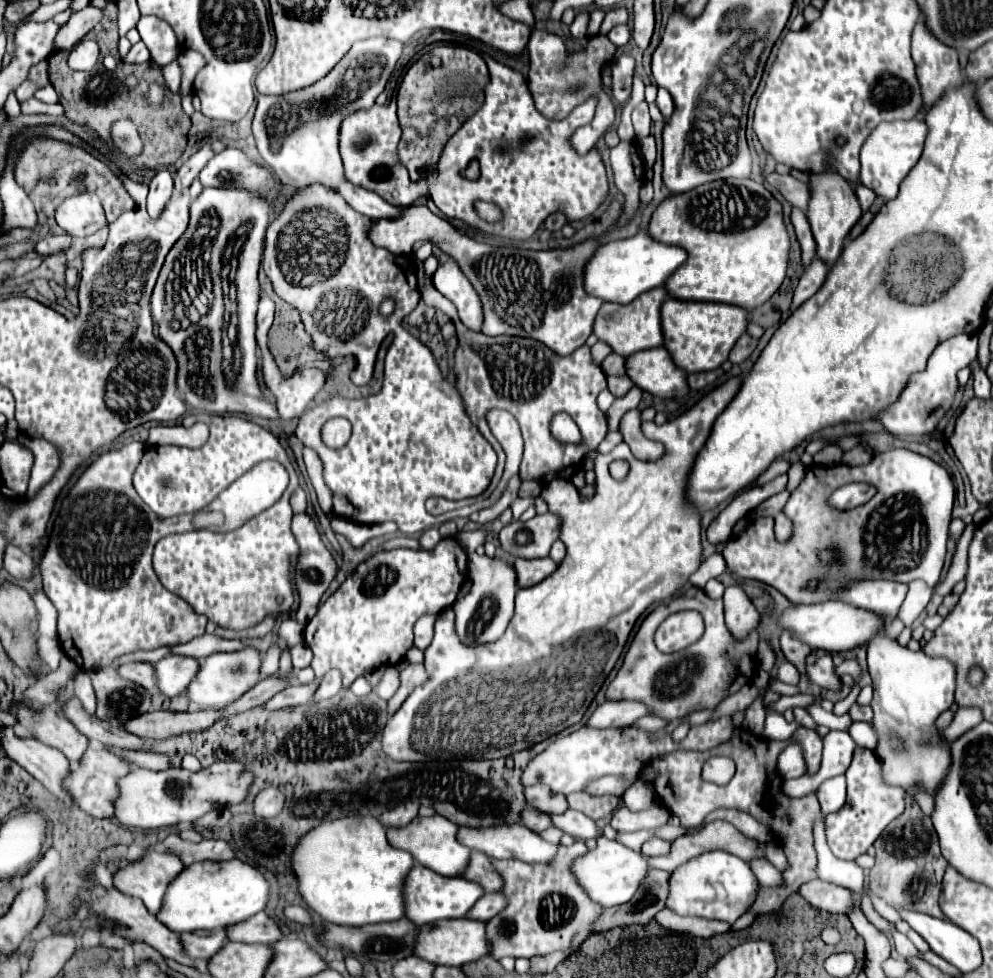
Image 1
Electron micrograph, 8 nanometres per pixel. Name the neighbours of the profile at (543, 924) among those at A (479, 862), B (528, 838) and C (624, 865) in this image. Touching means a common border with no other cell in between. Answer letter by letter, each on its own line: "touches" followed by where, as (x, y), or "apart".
A: touches (497, 873)
B: touches (526, 861)
C: touches (579, 884)

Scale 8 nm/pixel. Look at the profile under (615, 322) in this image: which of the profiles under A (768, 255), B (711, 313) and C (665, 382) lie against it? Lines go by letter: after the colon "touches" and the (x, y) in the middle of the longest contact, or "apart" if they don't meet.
A: touches (666, 290)
B: touches (660, 322)
C: touches (643, 349)

